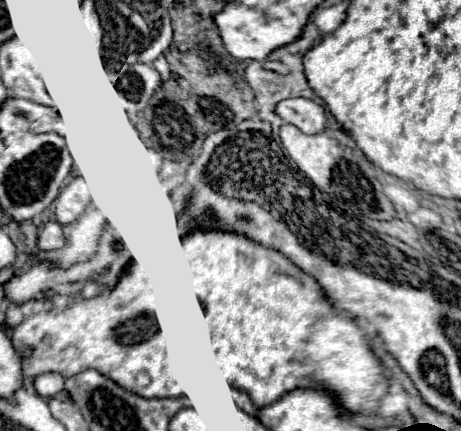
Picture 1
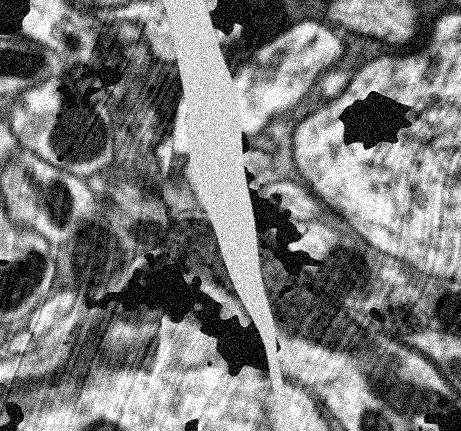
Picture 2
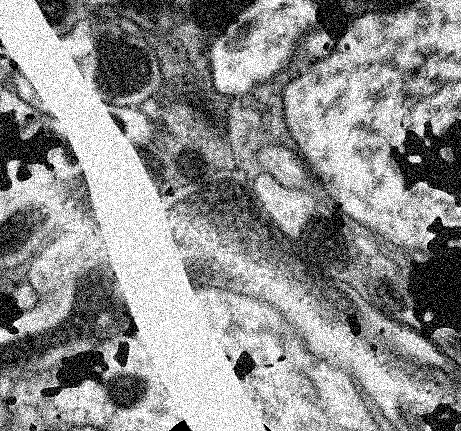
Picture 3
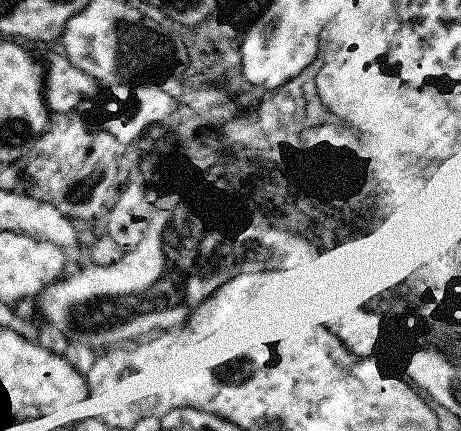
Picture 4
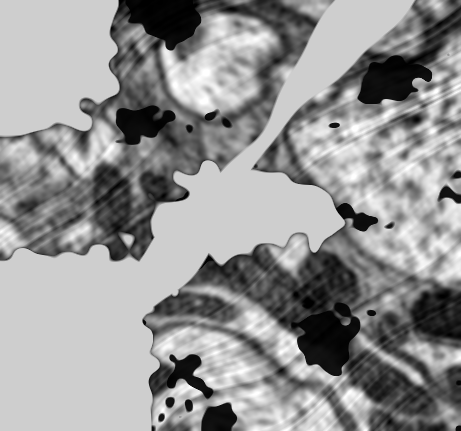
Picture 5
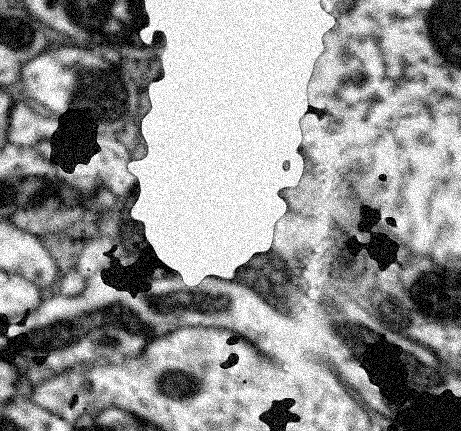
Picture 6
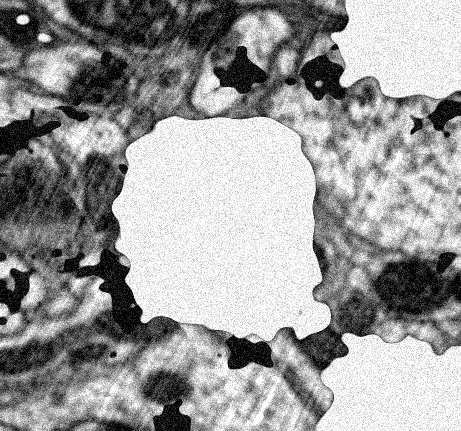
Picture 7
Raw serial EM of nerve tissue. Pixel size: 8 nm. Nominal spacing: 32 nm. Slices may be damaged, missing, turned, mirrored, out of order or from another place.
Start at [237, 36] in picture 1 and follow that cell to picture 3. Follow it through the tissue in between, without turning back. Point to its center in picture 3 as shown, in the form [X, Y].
[257, 44]

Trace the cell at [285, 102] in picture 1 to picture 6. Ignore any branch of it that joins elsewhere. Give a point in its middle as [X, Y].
[306, 196]

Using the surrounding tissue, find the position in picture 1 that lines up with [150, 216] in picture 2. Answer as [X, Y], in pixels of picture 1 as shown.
[216, 93]

